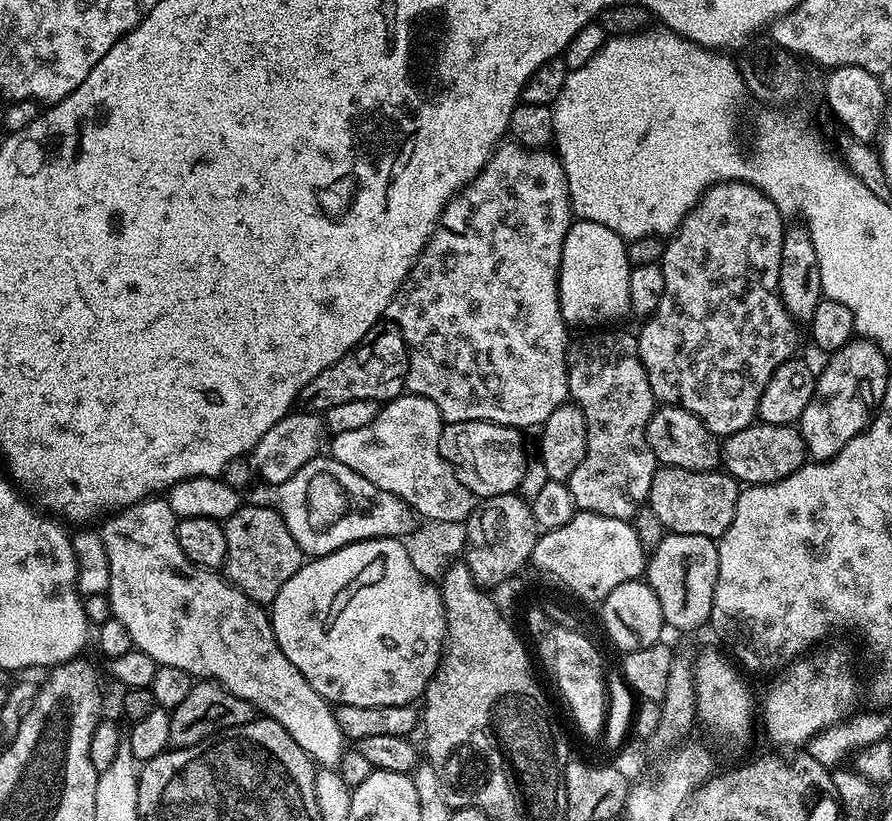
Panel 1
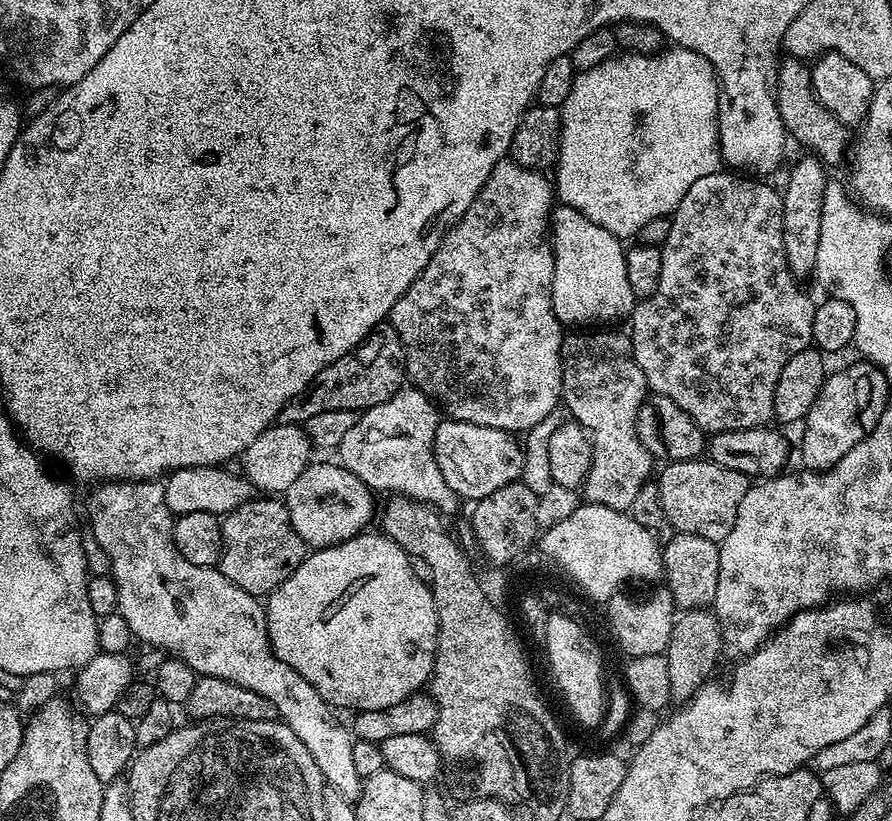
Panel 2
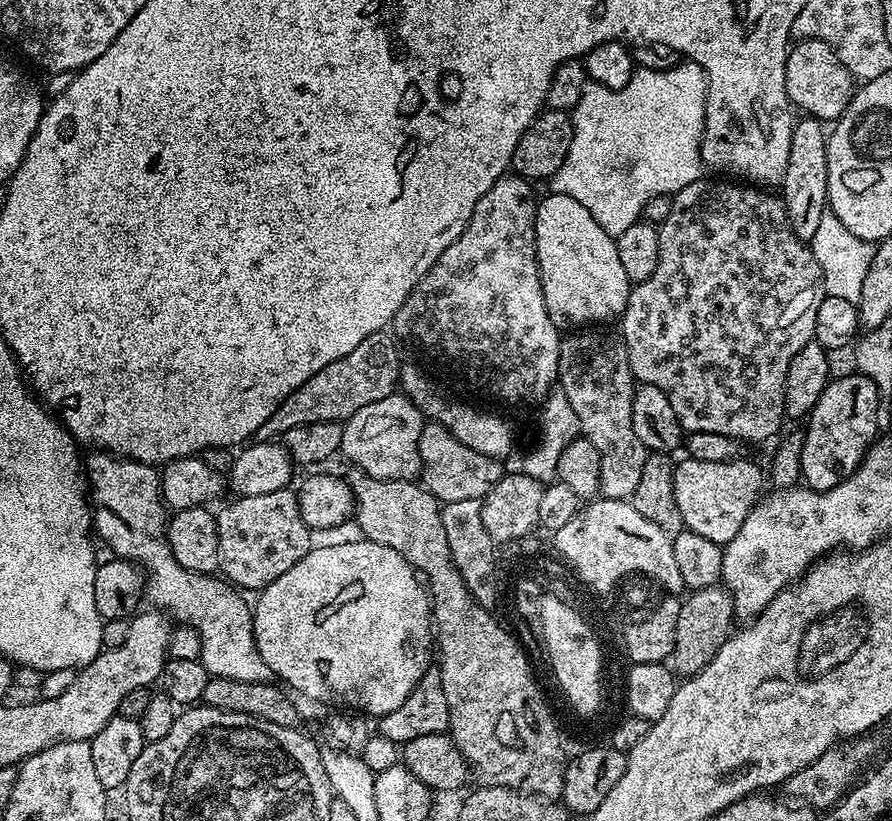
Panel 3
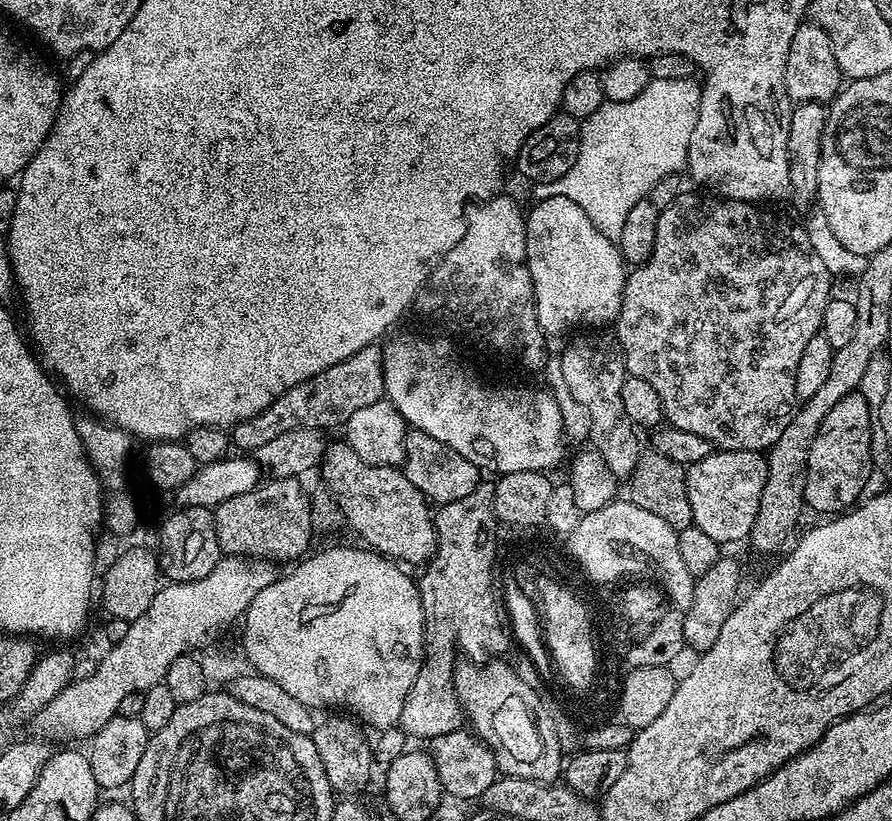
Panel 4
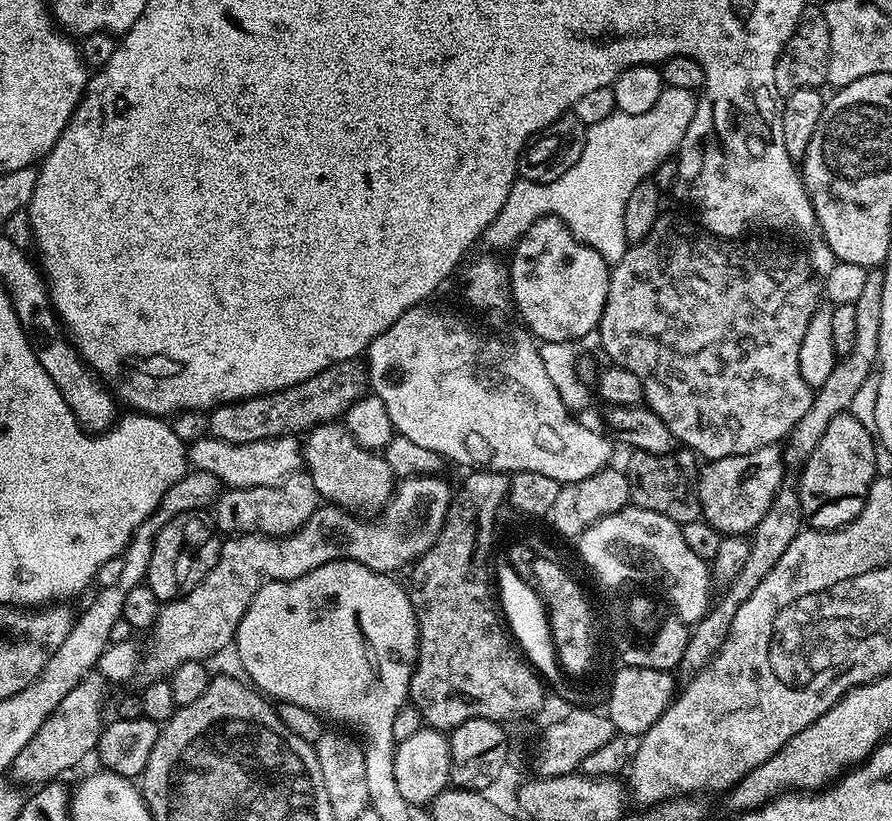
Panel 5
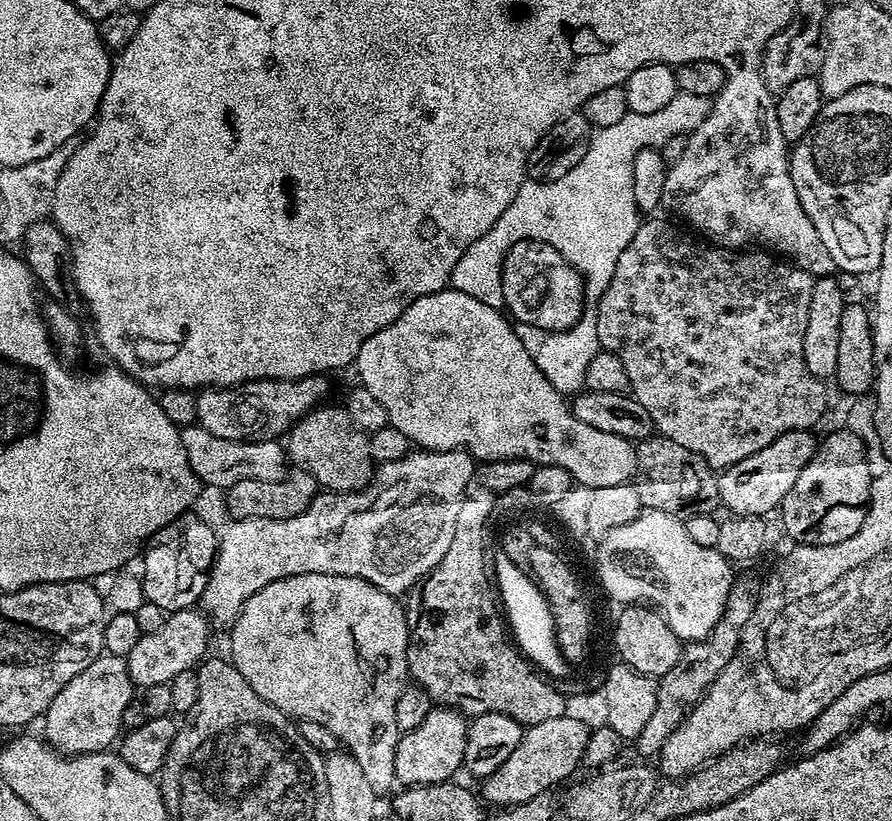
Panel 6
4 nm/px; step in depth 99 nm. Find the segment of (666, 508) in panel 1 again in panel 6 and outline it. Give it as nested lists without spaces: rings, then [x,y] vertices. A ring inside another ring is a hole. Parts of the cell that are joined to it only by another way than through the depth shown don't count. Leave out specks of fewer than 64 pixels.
[[[807,428],[790,430],[786,434],[774,438],[774,442],[770,442],[770,446],[758,450],[758,454],[750,454],[750,458],[742,458],[742,462],[734,462],[734,466],[723,469],[716,478],[721,505],[725,509],[728,507],[727,511],[734,516],[764,518],[767,517],[767,512],[775,513],[779,509],[780,503],[786,498],[786,494],[790,494],[794,482],[798,482],[798,474],[802,474],[802,470],[806,470],[806,462],[810,462],[810,458],[814,458],[818,440],[812,435],[813,433]]]

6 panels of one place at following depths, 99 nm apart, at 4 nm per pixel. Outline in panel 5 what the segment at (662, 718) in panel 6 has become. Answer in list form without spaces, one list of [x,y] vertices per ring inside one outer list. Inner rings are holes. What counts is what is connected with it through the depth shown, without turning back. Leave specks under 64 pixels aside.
[[[785,484],[780,488],[779,494],[775,496],[774,502],[771,503],[770,510],[766,512],[765,517],[762,518],[751,535],[749,541],[751,550],[749,557],[746,558],[745,566],[742,566],[742,570],[738,570],[734,582],[723,589],[724,597],[721,600],[719,597],[709,607],[708,613],[697,624],[691,625],[686,642],[686,654],[679,666],[681,673],[695,674],[701,672],[714,659],[716,653],[722,650],[722,646],[730,634],[730,626],[734,622],[734,616],[738,612],[738,608],[761,585],[762,578],[765,578],[766,574],[773,570],[776,562],[786,552],[786,547],[790,546],[790,542],[802,530],[803,524],[800,493],[795,487],[791,488],[791,486]]]

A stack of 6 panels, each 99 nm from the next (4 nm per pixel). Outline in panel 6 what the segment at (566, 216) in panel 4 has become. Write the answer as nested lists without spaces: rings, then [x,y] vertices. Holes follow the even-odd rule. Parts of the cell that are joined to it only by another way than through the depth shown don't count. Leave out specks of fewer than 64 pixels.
[[[537,240],[518,242],[506,254],[500,273],[502,304],[517,325],[544,328],[545,333],[562,332],[585,315],[584,281],[554,246]]]

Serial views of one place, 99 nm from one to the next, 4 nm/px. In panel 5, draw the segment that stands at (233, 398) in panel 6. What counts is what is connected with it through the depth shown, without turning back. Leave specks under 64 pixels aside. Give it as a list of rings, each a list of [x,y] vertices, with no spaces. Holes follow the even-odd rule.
[[[359,359],[338,362],[334,366],[326,366],[314,378],[306,378],[306,382],[298,382],[289,388],[277,392],[269,392],[267,396],[251,396],[248,400],[237,400],[235,404],[219,404],[217,408],[207,413],[208,428],[211,435],[219,440],[241,444],[242,442],[258,442],[279,436],[296,436],[307,433],[319,424],[330,424],[339,421],[354,406],[354,402],[361,400],[369,391],[367,367]]]

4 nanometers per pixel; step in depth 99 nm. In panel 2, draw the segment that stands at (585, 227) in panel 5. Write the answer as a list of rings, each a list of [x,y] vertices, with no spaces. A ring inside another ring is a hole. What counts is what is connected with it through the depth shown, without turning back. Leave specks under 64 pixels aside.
[[[679,46],[665,47],[650,56],[625,51],[590,70],[577,72],[566,102],[559,107],[560,158],[554,165],[554,192],[559,203],[586,214],[590,222],[598,222],[602,230],[621,238],[639,237],[646,222],[671,217],[698,178],[721,171],[720,139],[716,136],[719,100],[711,62]]]

